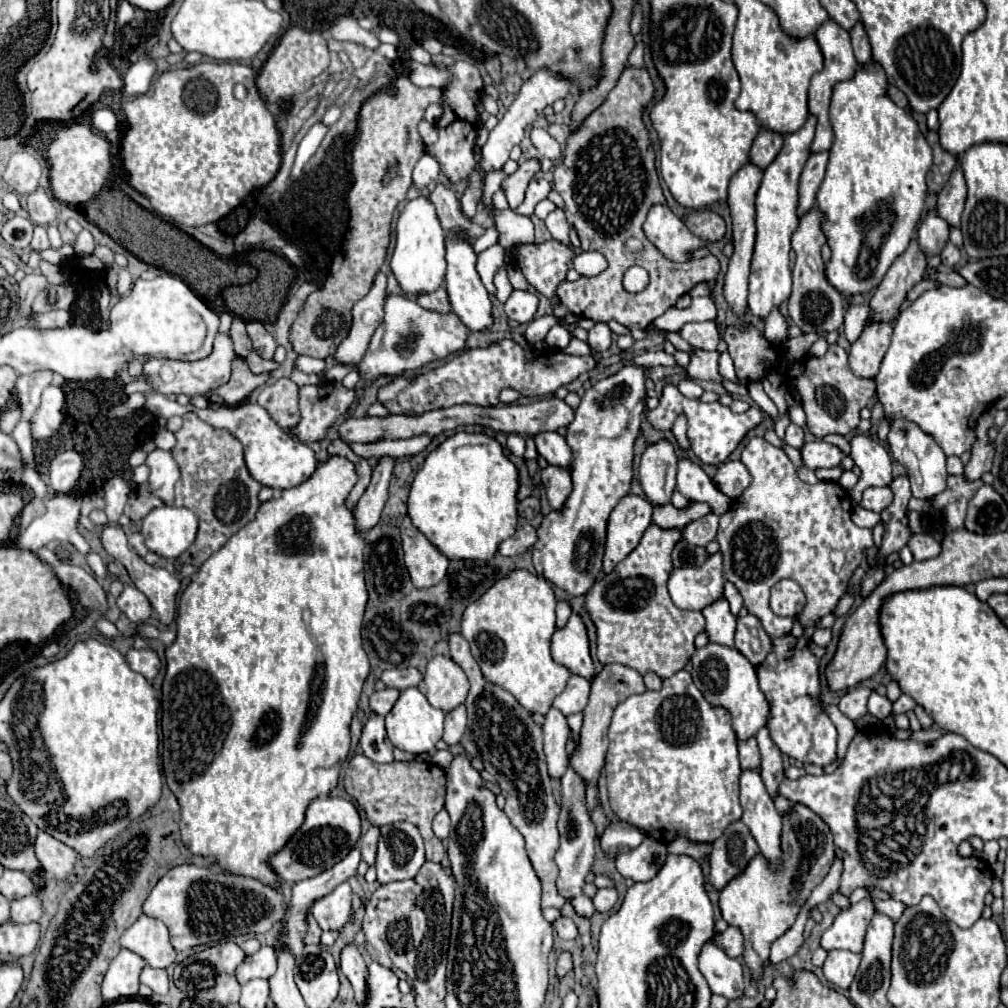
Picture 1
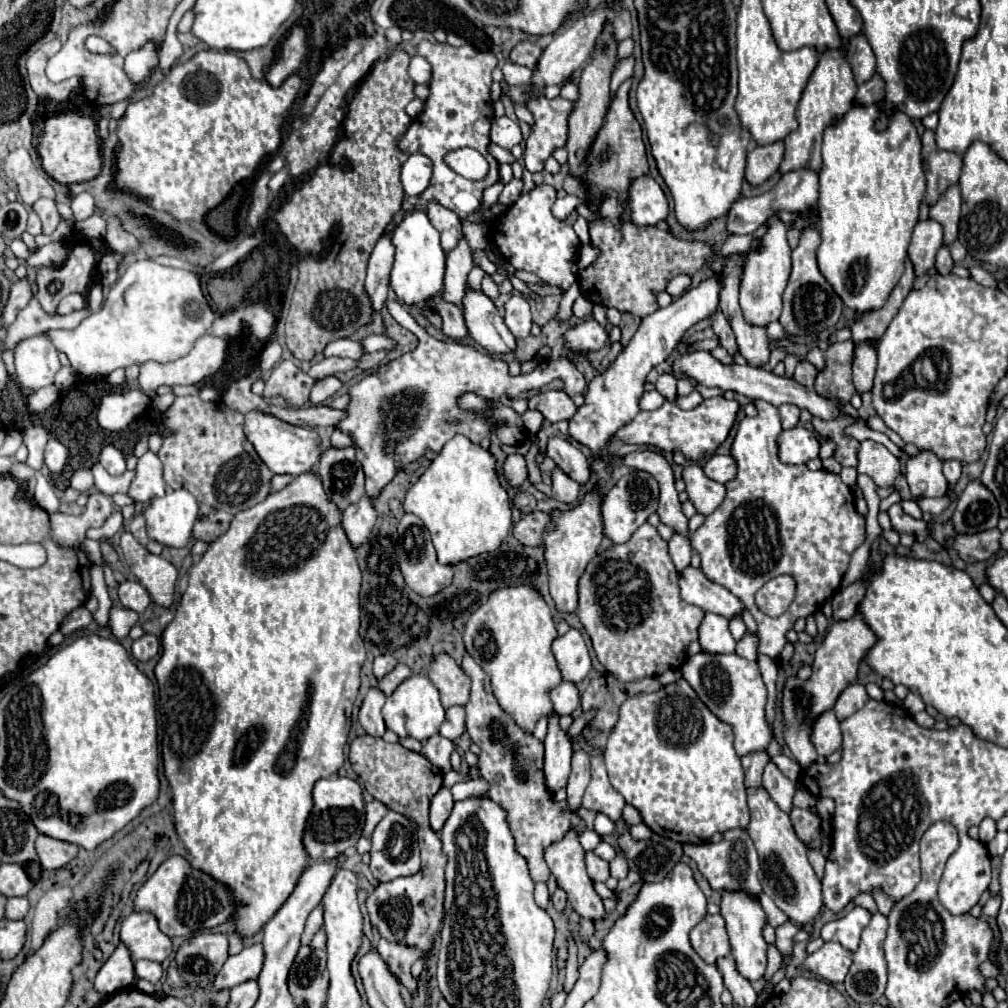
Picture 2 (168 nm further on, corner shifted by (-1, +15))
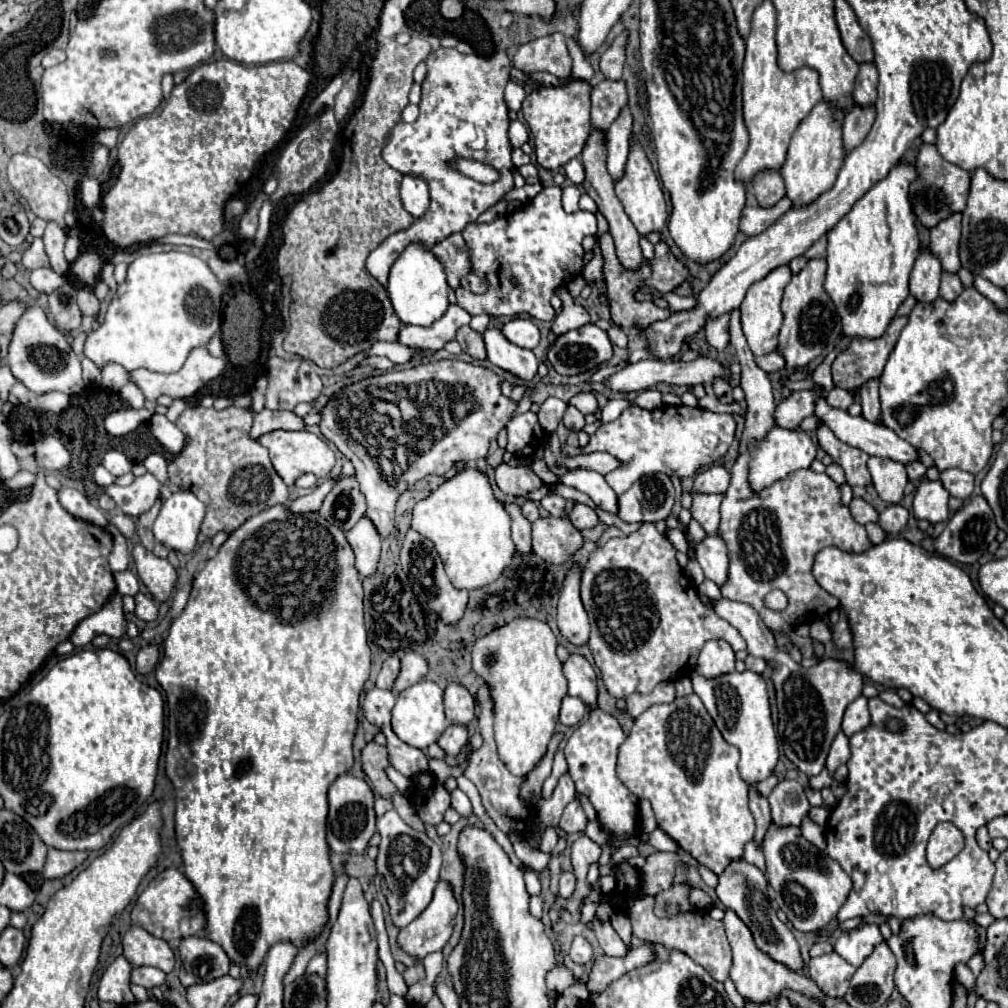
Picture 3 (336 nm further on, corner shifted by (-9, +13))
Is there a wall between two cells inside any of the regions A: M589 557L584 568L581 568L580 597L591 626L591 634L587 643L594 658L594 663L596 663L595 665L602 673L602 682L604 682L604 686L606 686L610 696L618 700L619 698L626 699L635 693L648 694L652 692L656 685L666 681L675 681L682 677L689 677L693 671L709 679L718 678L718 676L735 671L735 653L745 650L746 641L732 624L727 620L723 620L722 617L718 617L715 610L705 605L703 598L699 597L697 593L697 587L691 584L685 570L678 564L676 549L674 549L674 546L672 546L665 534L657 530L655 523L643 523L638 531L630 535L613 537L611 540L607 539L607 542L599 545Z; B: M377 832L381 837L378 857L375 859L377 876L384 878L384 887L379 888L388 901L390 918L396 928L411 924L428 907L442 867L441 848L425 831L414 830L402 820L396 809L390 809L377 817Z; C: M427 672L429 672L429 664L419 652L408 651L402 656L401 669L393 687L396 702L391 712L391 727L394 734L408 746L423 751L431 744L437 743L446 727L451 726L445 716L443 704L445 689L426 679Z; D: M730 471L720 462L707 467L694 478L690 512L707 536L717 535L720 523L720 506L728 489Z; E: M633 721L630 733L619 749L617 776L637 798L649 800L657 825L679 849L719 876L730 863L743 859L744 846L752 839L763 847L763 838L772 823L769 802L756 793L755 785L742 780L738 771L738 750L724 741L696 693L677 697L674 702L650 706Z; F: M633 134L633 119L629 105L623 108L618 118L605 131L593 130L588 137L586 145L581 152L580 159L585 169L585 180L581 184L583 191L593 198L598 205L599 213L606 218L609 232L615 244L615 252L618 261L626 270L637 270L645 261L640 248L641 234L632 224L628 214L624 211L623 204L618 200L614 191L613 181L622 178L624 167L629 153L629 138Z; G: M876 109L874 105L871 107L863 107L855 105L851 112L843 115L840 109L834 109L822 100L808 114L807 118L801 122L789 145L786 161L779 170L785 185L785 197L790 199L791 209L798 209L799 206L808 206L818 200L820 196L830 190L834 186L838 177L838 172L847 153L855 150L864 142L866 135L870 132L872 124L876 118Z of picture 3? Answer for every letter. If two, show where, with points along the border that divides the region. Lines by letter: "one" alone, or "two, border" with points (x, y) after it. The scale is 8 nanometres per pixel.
A: two, border (734, 653), (723, 639), (710, 639), (698, 654), (695, 670)
B: one
C: two, border (425, 678), (409, 685), (396, 694)
D: two, border (723, 494), (704, 492), (693, 495)
E: two, border (749, 785), (748, 809), (753, 815), (755, 825), (753, 838)
F: two, border (605, 131), (603, 134), (606, 153), (605, 167), (613, 180)
G: two, border (845, 115), (841, 124), (841, 142), (846, 153)

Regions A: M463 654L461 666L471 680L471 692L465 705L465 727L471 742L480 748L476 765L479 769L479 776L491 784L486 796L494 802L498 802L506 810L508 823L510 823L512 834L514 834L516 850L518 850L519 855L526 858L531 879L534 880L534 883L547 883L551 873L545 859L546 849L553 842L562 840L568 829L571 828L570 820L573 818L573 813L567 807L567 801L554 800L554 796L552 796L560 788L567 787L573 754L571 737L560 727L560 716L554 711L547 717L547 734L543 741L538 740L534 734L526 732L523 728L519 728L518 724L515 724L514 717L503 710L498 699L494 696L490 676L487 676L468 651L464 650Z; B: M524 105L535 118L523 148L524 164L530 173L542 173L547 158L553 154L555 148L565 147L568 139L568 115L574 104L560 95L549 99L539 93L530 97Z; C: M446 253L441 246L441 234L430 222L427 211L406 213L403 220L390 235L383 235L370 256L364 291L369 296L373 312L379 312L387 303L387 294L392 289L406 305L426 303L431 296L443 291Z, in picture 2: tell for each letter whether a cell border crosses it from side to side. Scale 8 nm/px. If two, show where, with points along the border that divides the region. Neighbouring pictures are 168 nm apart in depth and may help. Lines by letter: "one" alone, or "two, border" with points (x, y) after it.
A: two, border (543, 741), (543, 774), (545, 783), (553, 792)
B: one
C: two, border (391, 234), (390, 241), (394, 248), (394, 258), (389, 274), (390, 288)

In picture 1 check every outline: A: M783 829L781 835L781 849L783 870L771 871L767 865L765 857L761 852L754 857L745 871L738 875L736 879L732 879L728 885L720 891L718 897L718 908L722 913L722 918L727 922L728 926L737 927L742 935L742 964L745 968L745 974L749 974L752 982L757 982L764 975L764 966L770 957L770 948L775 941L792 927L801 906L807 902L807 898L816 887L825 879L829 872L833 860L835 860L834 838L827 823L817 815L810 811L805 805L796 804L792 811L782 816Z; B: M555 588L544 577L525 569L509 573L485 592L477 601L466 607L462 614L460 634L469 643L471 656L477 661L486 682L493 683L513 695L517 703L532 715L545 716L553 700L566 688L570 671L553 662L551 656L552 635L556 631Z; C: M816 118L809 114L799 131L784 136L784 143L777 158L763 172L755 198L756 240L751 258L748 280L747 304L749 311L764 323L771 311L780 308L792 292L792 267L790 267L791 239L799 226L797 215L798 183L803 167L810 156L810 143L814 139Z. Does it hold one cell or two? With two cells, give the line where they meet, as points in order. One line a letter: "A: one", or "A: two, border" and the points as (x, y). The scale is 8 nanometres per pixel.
A: one
B: one
C: one

